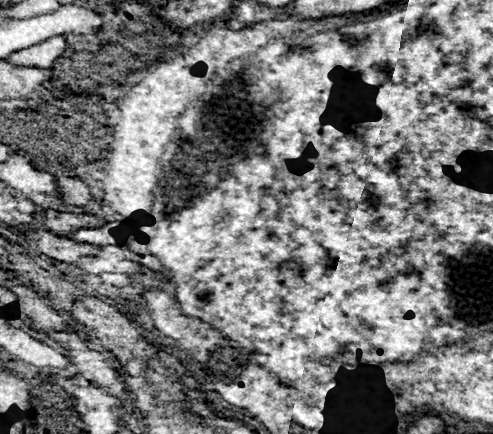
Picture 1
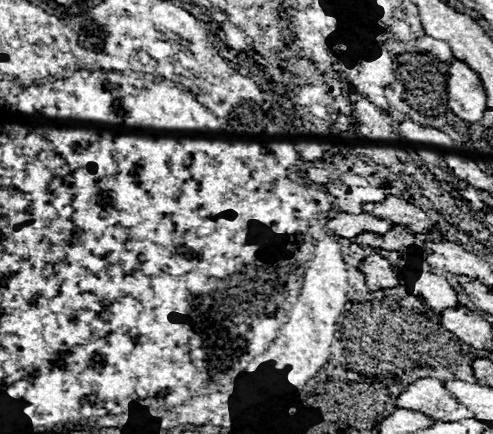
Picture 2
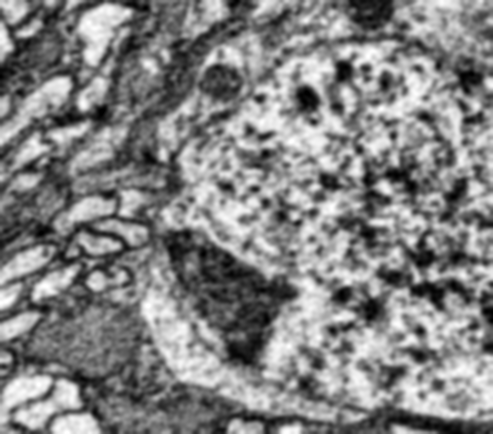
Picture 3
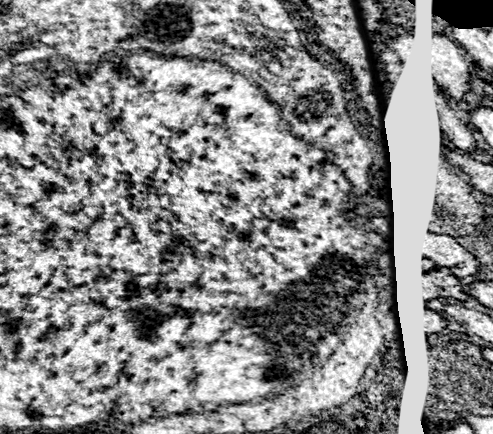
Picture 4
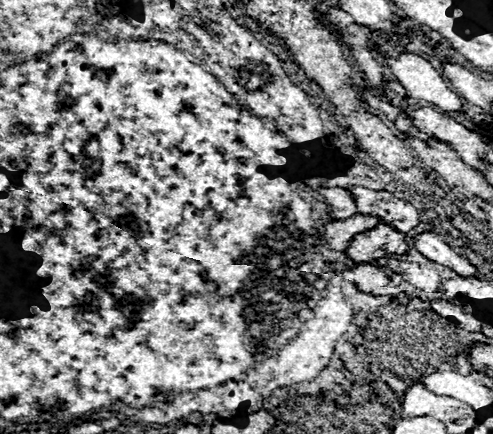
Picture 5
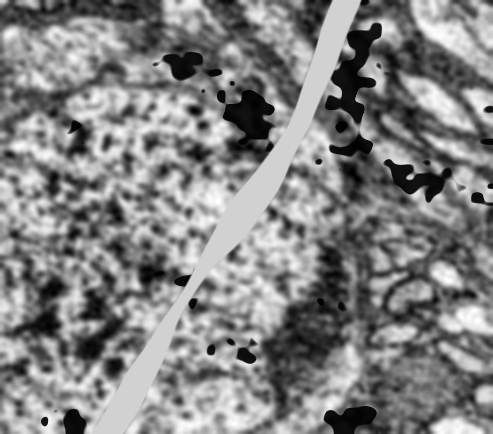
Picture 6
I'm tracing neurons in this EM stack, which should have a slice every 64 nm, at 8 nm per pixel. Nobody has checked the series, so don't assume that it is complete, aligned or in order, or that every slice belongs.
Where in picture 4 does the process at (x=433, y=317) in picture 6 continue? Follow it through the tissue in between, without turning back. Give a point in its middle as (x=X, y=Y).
(x=474, y=323)

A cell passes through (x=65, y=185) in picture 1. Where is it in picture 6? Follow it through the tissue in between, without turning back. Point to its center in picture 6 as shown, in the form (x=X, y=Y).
(x=395, y=333)

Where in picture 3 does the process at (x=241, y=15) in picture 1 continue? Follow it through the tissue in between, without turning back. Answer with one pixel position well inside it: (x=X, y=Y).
(x=292, y=433)

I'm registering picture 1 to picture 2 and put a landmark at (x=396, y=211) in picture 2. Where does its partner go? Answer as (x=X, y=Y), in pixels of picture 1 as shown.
(x=71, y=251)

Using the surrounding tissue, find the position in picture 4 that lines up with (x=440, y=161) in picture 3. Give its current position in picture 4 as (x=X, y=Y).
(x=93, y=174)

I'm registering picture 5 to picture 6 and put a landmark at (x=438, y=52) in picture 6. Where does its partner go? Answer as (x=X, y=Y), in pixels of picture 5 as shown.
(x=419, y=21)

